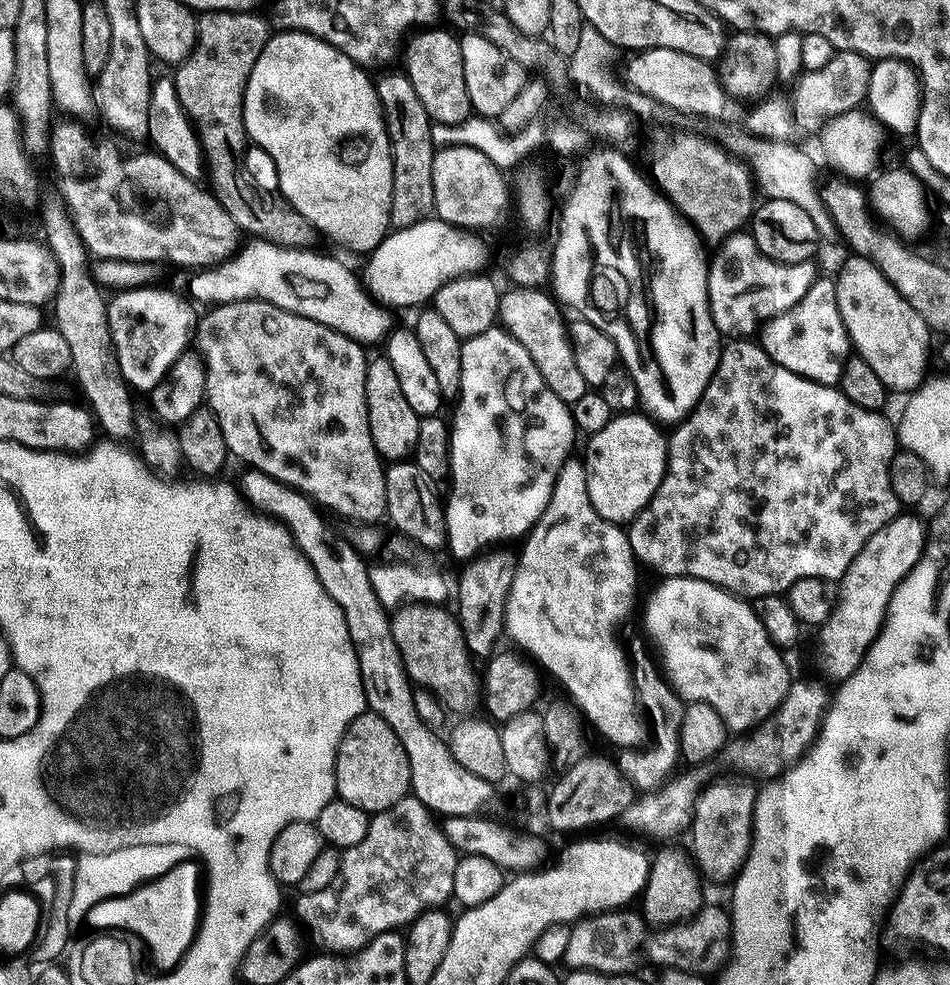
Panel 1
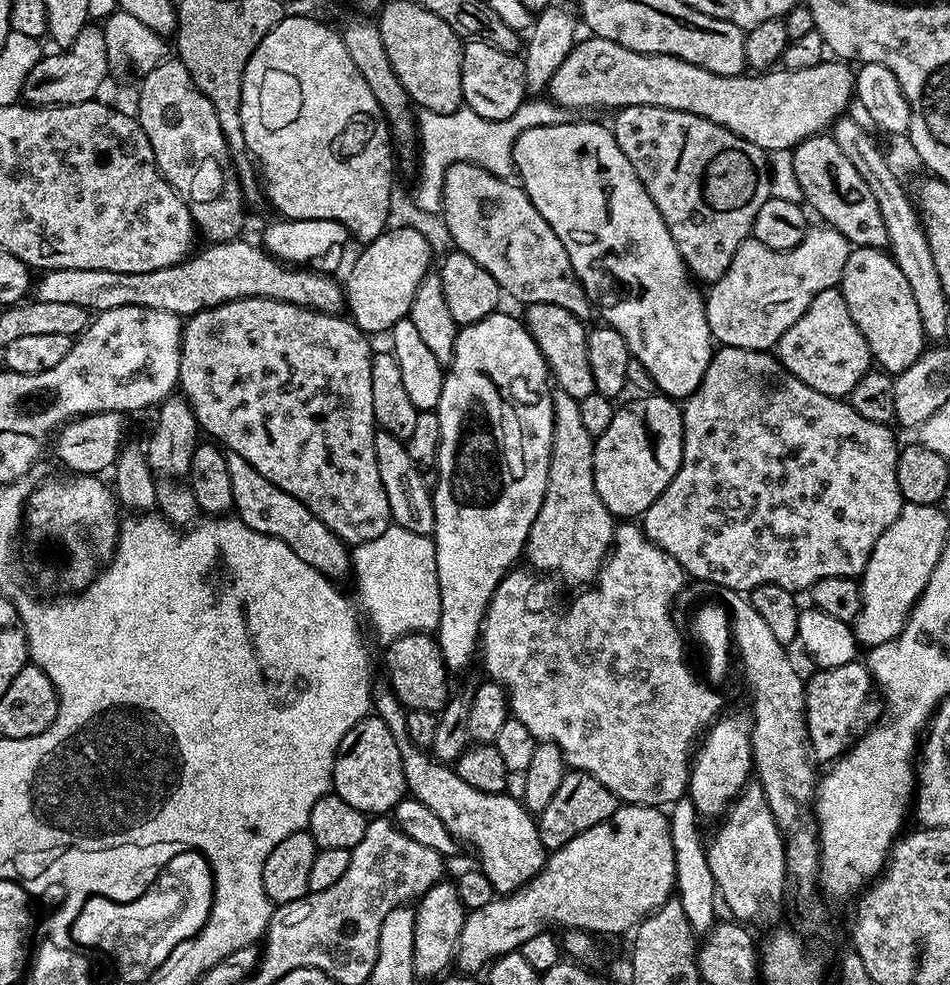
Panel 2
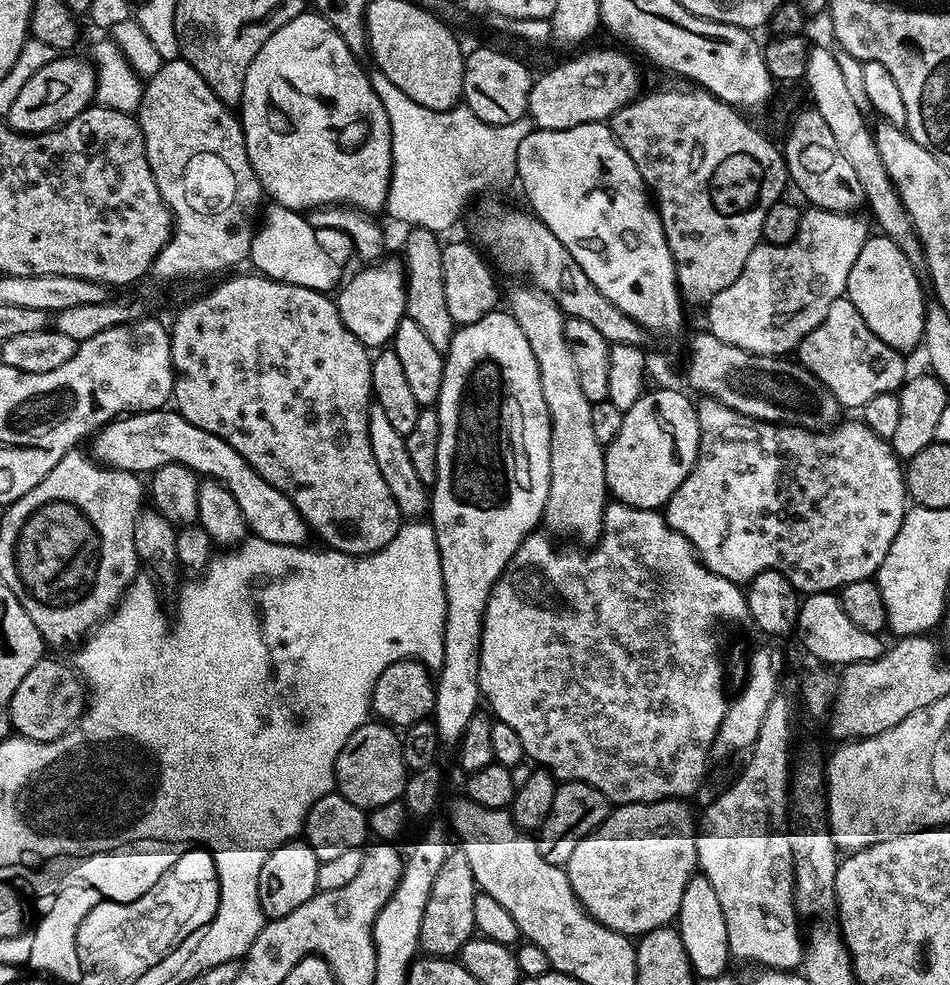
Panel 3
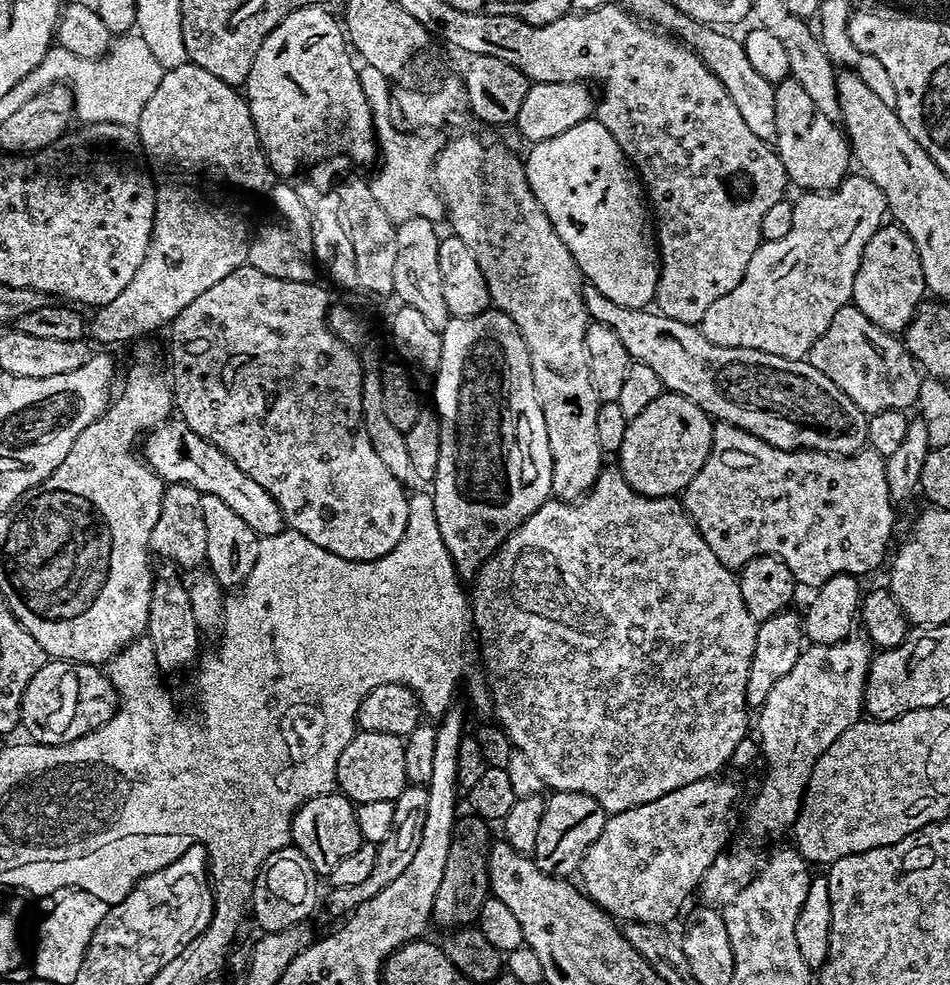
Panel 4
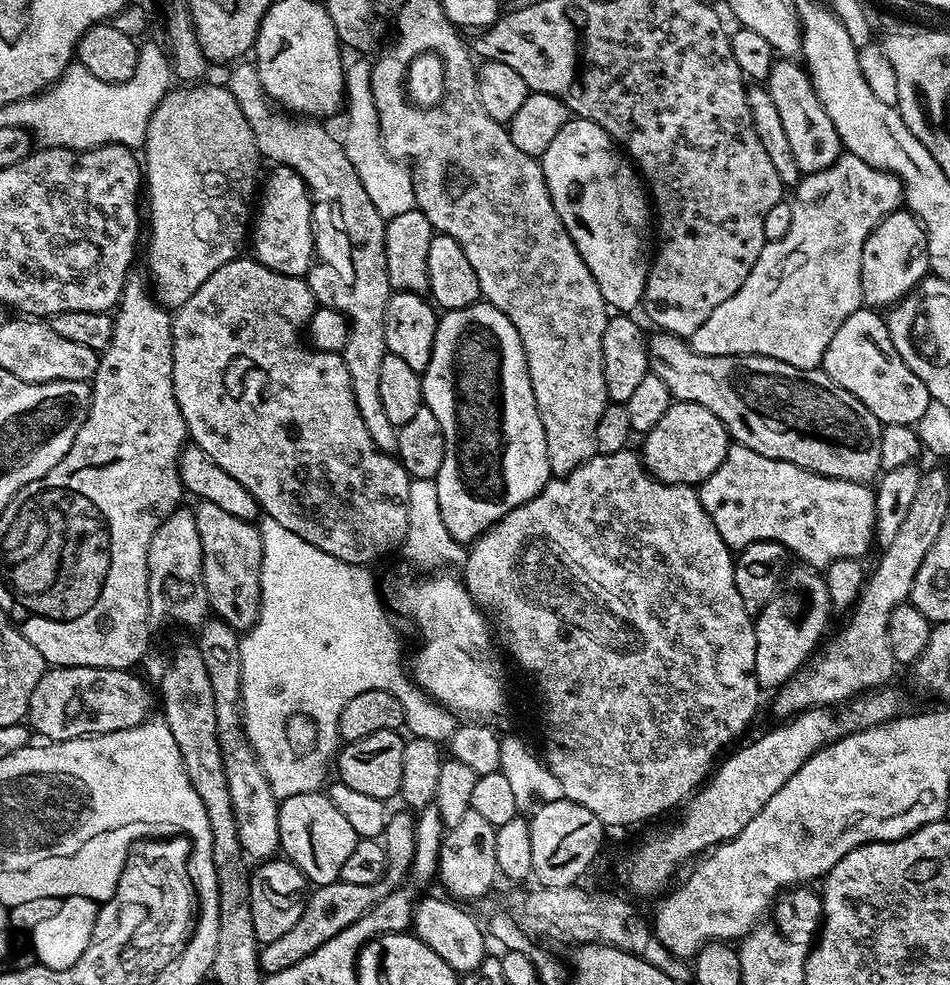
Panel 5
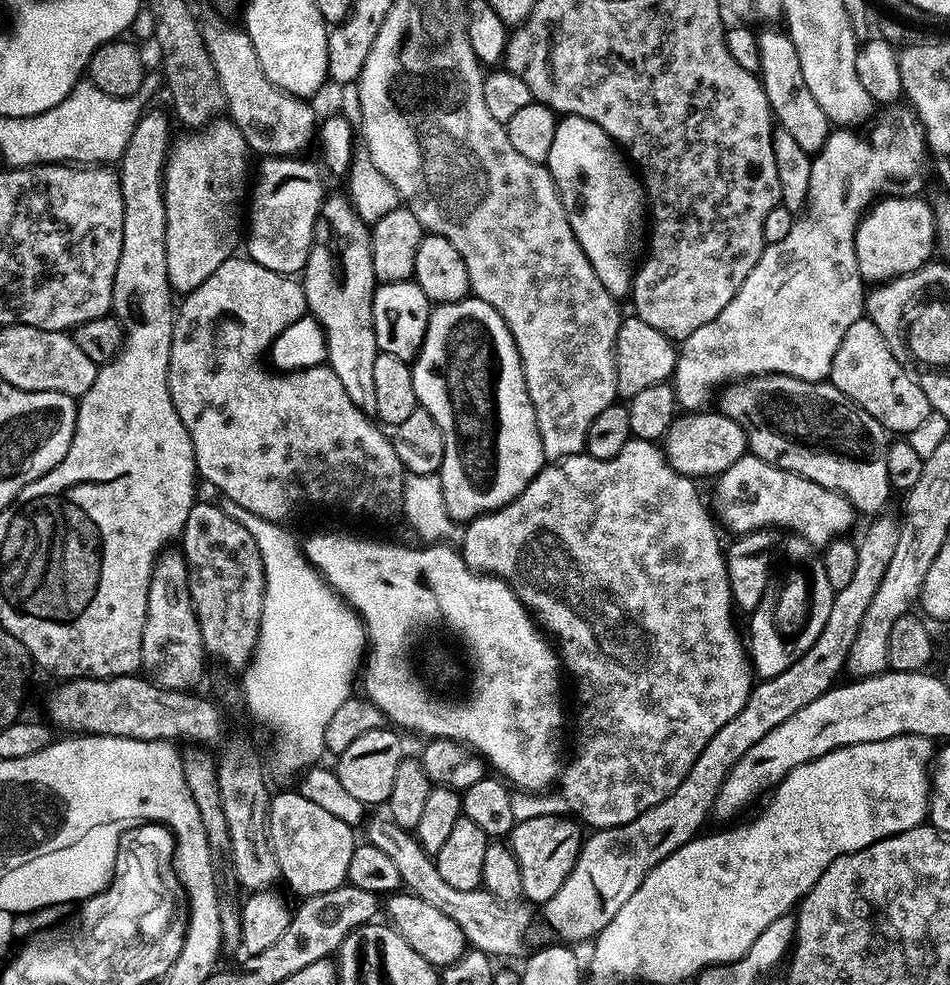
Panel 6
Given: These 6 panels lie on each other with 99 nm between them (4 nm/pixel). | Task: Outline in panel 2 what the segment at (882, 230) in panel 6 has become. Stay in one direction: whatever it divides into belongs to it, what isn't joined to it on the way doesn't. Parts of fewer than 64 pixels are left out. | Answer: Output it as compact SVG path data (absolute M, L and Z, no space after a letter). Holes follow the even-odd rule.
M853 247L838 287L842 298L846 298L846 310L850 310L854 326L862 330L866 346L870 346L873 361L889 374L898 374L914 366L925 350L926 337L914 294L892 255L882 248Z

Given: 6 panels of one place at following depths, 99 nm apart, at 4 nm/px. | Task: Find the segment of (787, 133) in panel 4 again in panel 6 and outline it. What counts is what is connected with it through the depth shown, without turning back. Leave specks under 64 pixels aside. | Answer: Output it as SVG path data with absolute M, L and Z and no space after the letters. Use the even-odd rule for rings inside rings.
M768 26L763 33L757 35L760 51L760 85L766 90L766 98L772 107L775 123L788 131L791 136L809 154L820 151L828 138L830 121L828 115L818 106L814 94L806 87L802 79L802 65L798 62L798 50L794 50L794 42L788 37L787 31L776 26ZM780 31L780 32L779 32Z

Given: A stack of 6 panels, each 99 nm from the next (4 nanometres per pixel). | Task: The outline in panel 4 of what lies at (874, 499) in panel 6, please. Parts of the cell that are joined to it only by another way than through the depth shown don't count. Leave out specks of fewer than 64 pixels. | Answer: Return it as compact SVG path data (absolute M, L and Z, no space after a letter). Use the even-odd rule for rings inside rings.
M591 286L585 287L583 294L589 317L597 324L610 326L635 363L650 366L667 391L690 398L690 402L707 412L713 421L738 426L762 438L762 442L770 442L770 446L778 450L835 452L841 456L853 456L856 452L865 451L868 413L858 410L858 406L854 406L854 402L850 402L850 398L846 398L846 394L842 394L842 390L838 390L838 386L834 386L826 374L814 370L807 359L791 360L778 354L766 354L757 348L718 346L710 342L710 338L706 338L697 325L674 322L674 318L666 318L662 313L648 308L618 306L618 302L610 302L606 294Z

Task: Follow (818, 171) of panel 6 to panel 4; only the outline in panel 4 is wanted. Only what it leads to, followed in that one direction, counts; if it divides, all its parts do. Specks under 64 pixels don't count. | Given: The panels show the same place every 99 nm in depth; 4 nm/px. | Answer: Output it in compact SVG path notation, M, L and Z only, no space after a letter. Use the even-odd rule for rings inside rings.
M849 174L831 192L804 192L800 194L800 197L795 197L792 209L794 210L794 226L790 231L782 238L774 238L760 243L758 250L754 250L754 258L750 258L750 266L746 266L746 274L742 274L742 282L738 282L738 286L734 286L734 290L730 290L730 294L722 294L722 298L718 298L718 302L714 302L714 306L710 306L710 310L706 310L706 318L702 318L698 327L702 334L706 334L706 338L710 338L710 342L731 348L757 348L766 354L778 354L782 358L803 360L807 357L810 346L814 346L814 342L818 342L818 338L822 334L826 334L826 326L830 326L834 314L838 314L838 310L842 310L842 306L851 301L854 290L854 274L858 274L858 262L862 262L862 250L866 250L866 242L870 242L870 238L874 238L874 234L882 227L889 215L888 203L882 190L878 190L878 186L874 186L874 182L869 176Z

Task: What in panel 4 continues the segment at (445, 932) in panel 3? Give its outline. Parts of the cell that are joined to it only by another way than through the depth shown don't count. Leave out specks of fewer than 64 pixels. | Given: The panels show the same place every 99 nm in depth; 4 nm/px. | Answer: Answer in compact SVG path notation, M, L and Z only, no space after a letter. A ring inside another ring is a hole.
M475 814L461 815L452 829L450 854L446 858L446 870L442 874L442 882L438 886L438 894L434 894L434 910L432 919L444 930L455 930L477 923L483 902L490 896L488 887L488 840L489 821Z

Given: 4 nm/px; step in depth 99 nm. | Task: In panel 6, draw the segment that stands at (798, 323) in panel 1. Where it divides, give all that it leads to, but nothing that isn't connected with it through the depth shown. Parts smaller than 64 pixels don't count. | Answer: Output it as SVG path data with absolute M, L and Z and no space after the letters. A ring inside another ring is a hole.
M867 318L854 322L846 330L846 338L842 338L838 354L834 354L830 383L892 434L915 430L933 412L916 377L894 358L886 338L882 338L882 330Z

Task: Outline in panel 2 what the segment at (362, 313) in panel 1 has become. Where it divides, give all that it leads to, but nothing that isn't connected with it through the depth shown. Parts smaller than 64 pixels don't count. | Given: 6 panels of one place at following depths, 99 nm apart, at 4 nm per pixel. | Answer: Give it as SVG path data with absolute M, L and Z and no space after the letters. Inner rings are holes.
M244 239L227 240L221 244L209 243L204 246L208 248L189 255L180 264L166 266L162 270L150 270L146 274L50 268L35 277L34 296L42 302L70 302L88 309L92 314L114 310L118 306L146 306L154 310L166 310L181 318L251 296L281 300L287 304L313 308L316 312L333 314L345 307L345 289L340 280L331 280L323 276L320 270L308 266L289 266L264 251L259 243L251 244Z

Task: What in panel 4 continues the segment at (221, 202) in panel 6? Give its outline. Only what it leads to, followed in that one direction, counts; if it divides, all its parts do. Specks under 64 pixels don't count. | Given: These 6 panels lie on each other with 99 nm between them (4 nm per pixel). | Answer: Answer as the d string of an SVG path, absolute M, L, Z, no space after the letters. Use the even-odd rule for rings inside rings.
M189 62L167 69L150 102L142 106L138 135L143 159L146 164L148 159L147 167L156 185L156 217L142 266L130 278L126 290L114 302L99 305L87 321L87 335L100 346L124 344L159 328L167 329L198 294L206 294L226 274L248 264L250 231L245 212L255 210L255 192L264 192L269 187L270 169L247 99L236 92L239 91L233 85L214 78L210 70ZM208 160L218 164L218 170L222 166L226 180L234 180L234 184L224 186L238 190L220 188L220 172L214 172L214 168L202 172L200 164ZM198 192L238 195L226 196L232 198L228 206L210 206L220 204L216 196L210 202ZM204 208L212 208L212 212L204 212Z

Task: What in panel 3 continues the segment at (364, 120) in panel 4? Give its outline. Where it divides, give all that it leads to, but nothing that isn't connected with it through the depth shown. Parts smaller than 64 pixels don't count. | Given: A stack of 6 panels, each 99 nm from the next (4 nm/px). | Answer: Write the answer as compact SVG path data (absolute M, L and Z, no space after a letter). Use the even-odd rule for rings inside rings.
M312 10L301 12L298 18L286 22L286 26L270 34L262 50L254 54L254 62L250 62L250 70L246 70L246 86L242 90L242 98L238 105L238 119L244 129L246 154L250 158L250 166L254 166L254 174L258 174L261 189L267 195L269 192L275 203L295 210L316 210L321 206L351 206L369 214L376 214L376 211L380 212L385 207L392 174L390 122L378 94L372 89L369 73L365 70L363 72L356 60L359 60L357 53L349 50L338 30L330 26L325 16Z

